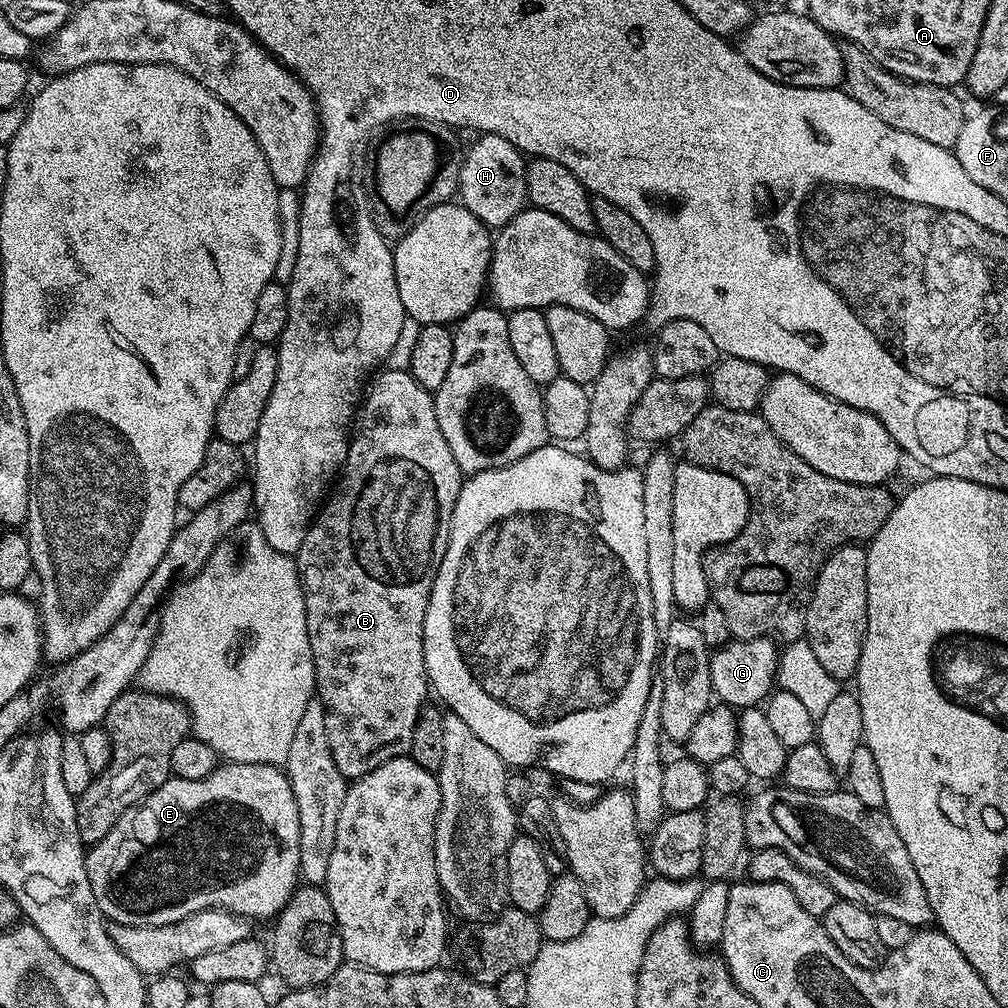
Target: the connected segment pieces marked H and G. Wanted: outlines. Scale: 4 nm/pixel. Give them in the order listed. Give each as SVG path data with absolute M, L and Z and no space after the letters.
M480 134L475 138L458 164L458 200L489 229L499 230L526 207L526 156L501 136Z
M756 636L753 640L737 640L717 648L710 656L710 682L715 699L733 710L755 708L767 701L776 684L781 649L770 636Z

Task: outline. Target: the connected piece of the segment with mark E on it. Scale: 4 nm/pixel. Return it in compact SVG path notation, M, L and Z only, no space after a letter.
M224 762L217 766L206 778L187 780L186 778L170 778L158 790L135 804L118 818L118 822L97 844L87 849L84 857L86 874L90 878L90 890L94 890L96 904L100 913L112 924L126 926L166 926L176 924L195 912L207 908L219 908L226 912L233 912L235 916L246 916L249 921L268 920L279 916L286 902L294 894L294 890L301 883L300 851L298 850L298 802L294 802L294 790L288 781L287 771L275 764L234 764Z

